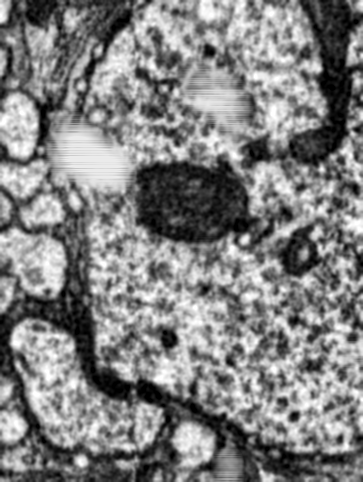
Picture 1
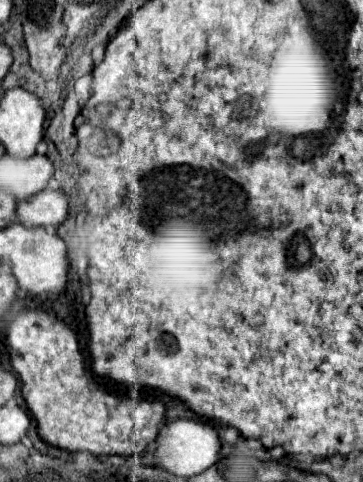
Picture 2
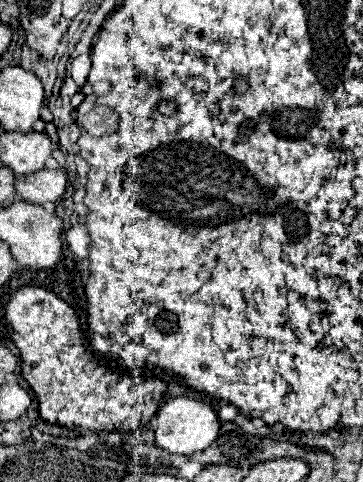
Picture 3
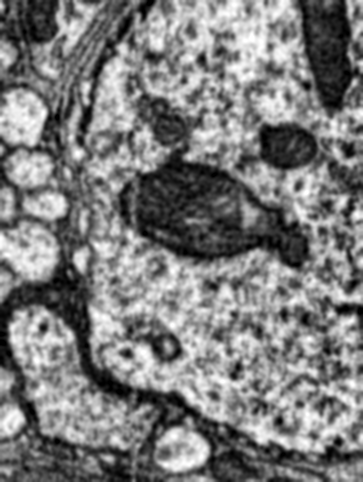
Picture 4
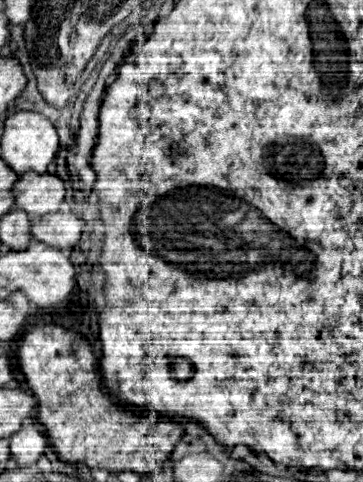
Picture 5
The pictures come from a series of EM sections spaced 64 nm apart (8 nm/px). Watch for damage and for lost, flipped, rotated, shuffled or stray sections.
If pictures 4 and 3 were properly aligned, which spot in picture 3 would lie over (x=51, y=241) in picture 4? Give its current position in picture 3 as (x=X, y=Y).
(x=50, y=220)

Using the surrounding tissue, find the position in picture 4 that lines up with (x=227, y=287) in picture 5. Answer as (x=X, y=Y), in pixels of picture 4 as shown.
(x=214, y=268)

